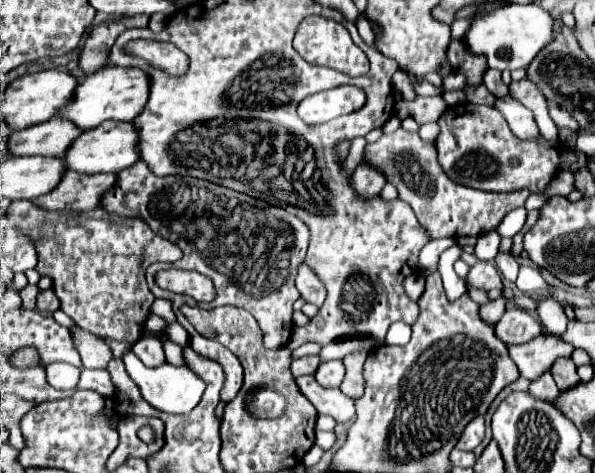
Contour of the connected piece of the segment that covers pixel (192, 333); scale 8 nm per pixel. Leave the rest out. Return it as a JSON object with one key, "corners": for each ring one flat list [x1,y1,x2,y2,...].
{"corners":[[171,299,171,301,173,301,173,305,175,305,175,315,177,315,179,323,189,331,189,345,191,345,197,353,201,353,201,355,205,355,205,357,209,357,209,359,215,359,215,361,219,361,219,363,223,365,225,375,227,375,227,381,225,381,225,385,223,385,223,389,221,389,221,399,223,399,223,401,231,401,231,399,237,395,237,391,241,389,241,385,243,385,243,369,241,369,239,359,237,359,227,347,223,347,221,343,213,343,213,339,205,339,203,335,199,335,199,333,193,329,193,325,191,325,191,323,187,321,187,317,181,313,181,303,183,303,183,305,191,305,191,303,189,303,191,299]]}

